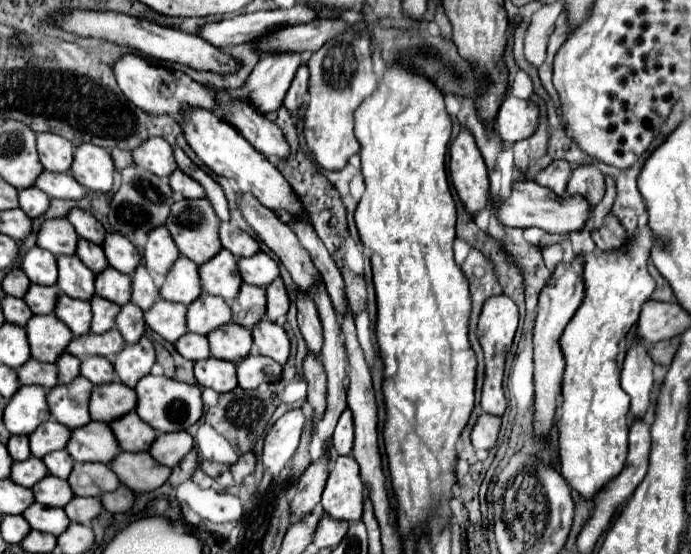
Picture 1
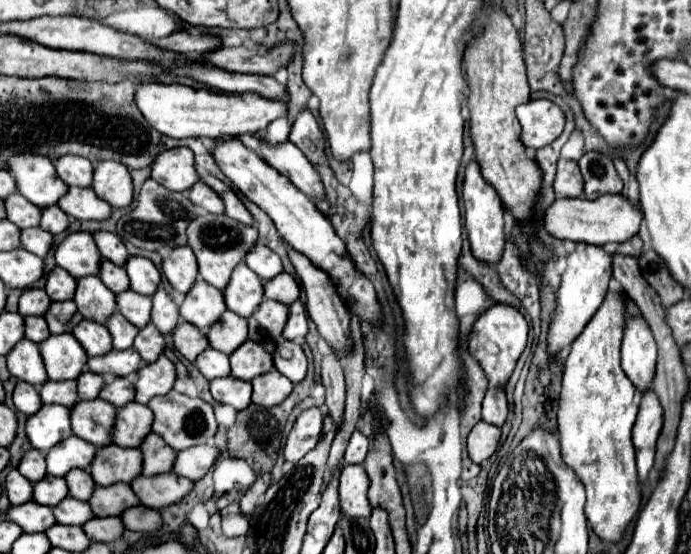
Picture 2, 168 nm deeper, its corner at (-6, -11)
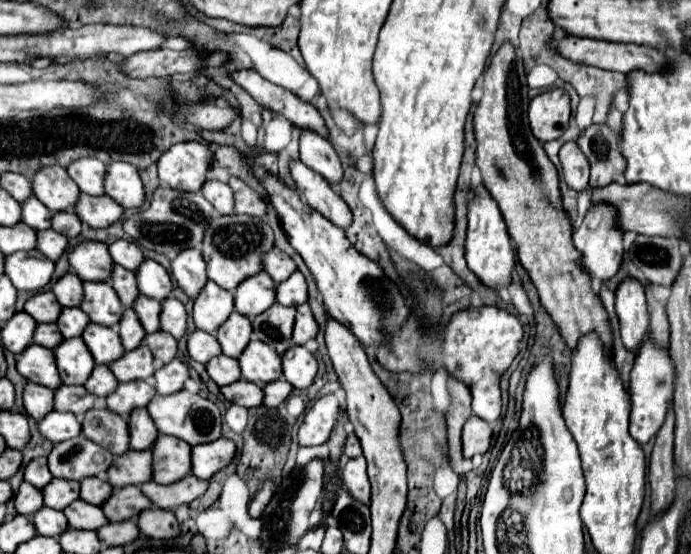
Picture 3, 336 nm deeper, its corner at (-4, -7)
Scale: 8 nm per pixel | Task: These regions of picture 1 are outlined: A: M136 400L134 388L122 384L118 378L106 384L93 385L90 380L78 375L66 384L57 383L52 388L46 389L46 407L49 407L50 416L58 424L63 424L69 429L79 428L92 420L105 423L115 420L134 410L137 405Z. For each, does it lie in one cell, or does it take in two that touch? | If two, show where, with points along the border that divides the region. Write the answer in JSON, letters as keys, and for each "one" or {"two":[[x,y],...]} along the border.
{"A":{"two":[[94,385],[89,391],[88,399],[88,411],[92,419]]}}

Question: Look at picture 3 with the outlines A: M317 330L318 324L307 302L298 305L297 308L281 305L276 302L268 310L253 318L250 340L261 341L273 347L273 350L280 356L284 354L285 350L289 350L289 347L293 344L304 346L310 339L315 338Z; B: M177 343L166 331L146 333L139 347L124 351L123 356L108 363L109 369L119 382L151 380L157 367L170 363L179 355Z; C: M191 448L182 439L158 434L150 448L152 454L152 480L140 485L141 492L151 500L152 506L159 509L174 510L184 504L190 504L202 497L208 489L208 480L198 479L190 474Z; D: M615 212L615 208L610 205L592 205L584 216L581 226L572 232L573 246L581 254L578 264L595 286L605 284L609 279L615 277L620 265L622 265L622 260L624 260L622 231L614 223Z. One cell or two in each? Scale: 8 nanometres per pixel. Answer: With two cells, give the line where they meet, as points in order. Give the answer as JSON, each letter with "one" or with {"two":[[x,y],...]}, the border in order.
{"A":{"two":[[296,308],[291,331],[293,343]]},"B":{"two":[[142,344],[149,349],[157,366]]},"C":{"two":[[190,474],[168,484],[161,484],[151,480]]},"D":"one"}

